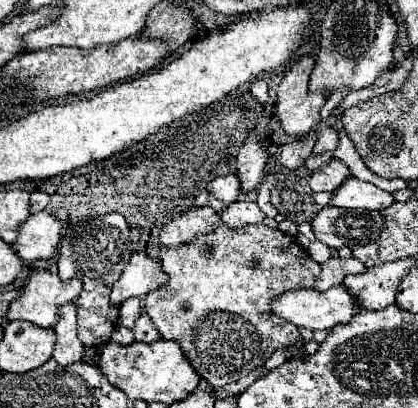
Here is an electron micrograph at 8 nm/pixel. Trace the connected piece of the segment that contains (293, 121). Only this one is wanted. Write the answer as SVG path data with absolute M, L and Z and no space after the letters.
M302 57L292 65L278 85L276 109L282 129L296 139L308 137L308 133L316 131L316 127L322 123L320 109L326 99L322 93L308 91L308 77L312 69L314 59Z

